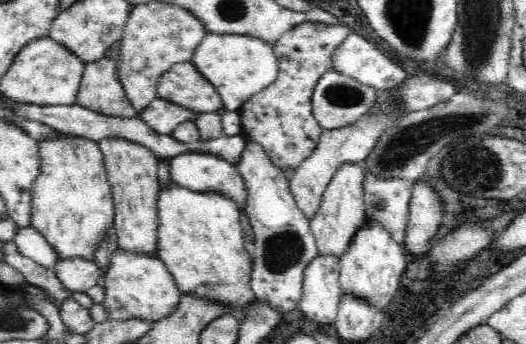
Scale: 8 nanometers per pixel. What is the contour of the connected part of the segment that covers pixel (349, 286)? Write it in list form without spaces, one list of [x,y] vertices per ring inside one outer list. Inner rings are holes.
[[[369,219],[350,239],[349,247],[340,255],[339,271],[342,295],[357,295],[385,312],[405,272],[409,258],[389,231],[379,221]]]

